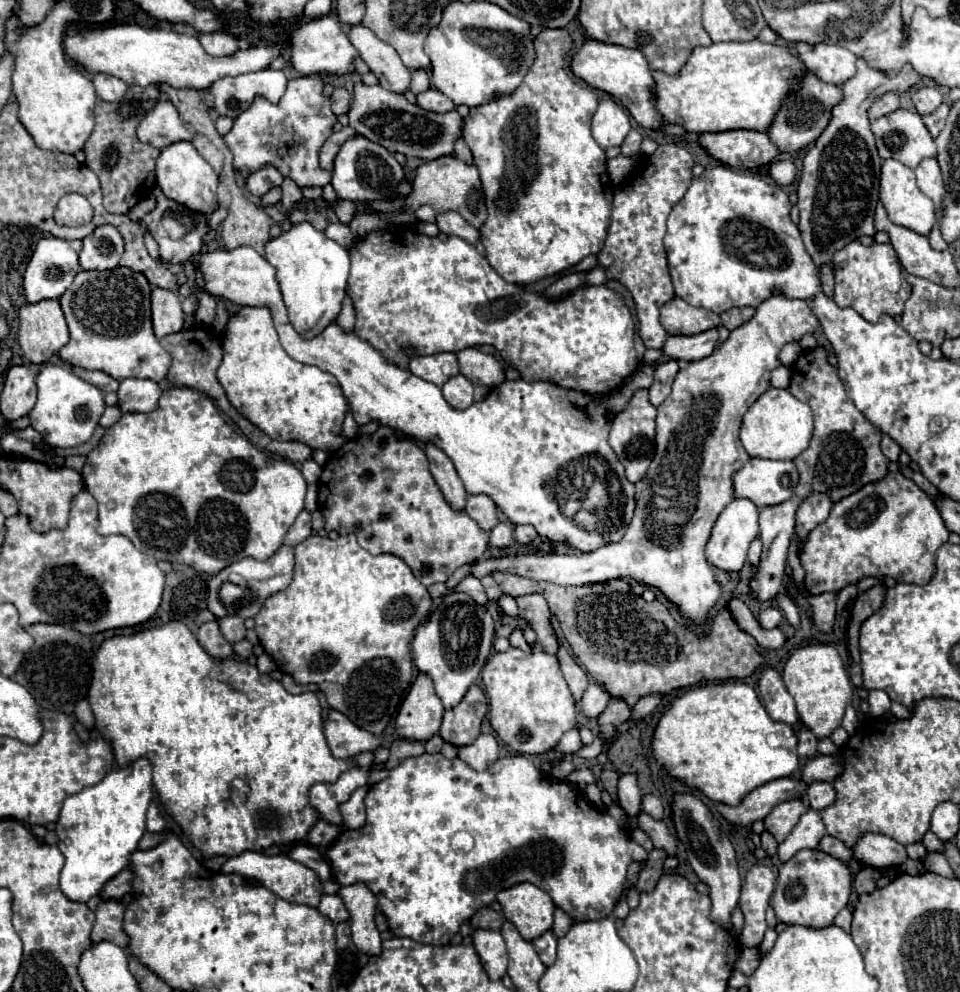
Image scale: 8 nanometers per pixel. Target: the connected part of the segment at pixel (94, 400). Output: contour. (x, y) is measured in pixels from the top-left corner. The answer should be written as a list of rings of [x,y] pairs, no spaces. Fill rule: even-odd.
[[[48,364],[40,370],[36,386],[38,386],[38,400],[28,414],[32,428],[36,428],[42,434],[44,442],[54,448],[74,448],[84,444],[92,436],[106,408],[104,392],[72,374],[68,366],[56,364]]]

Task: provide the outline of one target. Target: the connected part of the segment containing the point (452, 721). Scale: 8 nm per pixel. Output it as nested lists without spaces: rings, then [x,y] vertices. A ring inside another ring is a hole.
[[[472,684],[462,702],[444,714],[440,736],[454,746],[466,746],[468,742],[474,742],[480,734],[480,726],[486,712],[486,694],[480,686]]]

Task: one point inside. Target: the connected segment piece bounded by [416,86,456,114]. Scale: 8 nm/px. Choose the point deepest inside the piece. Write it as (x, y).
(431, 99)

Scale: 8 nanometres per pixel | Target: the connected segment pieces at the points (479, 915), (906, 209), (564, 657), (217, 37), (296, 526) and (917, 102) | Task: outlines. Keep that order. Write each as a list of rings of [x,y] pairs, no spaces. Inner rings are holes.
[[[480,908],[474,916],[472,916],[472,920],[470,920],[470,924],[474,926],[474,928],[488,928],[488,930],[500,930],[502,928],[502,914],[498,914],[498,912],[494,912],[492,908]]]
[[[888,158],[888,160],[882,162],[880,202],[884,204],[884,208],[886,208],[886,212],[888,212],[888,218],[890,218],[894,224],[904,226],[904,228],[910,228],[910,230],[914,230],[914,232],[918,232],[918,234],[928,236],[930,230],[932,230],[932,226],[934,226],[934,222],[936,222],[932,200],[918,190],[914,170],[910,170],[908,166],[904,166],[902,162],[898,162],[898,160],[894,160],[894,158]]]
[[[560,646],[558,660],[560,660],[560,668],[562,668],[562,674],[564,674],[564,680],[568,682],[570,692],[572,692],[576,704],[578,704],[582,694],[584,694],[584,690],[586,690],[586,686],[588,686],[586,672],[572,660],[572,656],[568,654],[568,650],[564,646]]]
[[[206,32],[206,34],[198,34],[200,44],[204,46],[204,50],[212,56],[228,56],[232,54],[232,50],[238,48],[238,40],[232,34],[226,32]]]
[[[302,510],[296,518],[296,522],[290,526],[286,538],[284,538],[284,544],[288,546],[296,546],[300,544],[302,540],[306,540],[310,534],[312,534],[312,528],[310,528],[310,512],[308,510]]]
[[[920,88],[914,96],[912,96],[912,102],[914,102],[914,108],[920,116],[926,116],[926,114],[932,114],[940,104],[942,104],[942,94],[936,90],[936,88]]]

